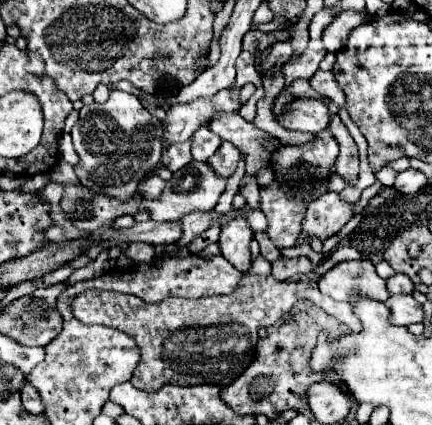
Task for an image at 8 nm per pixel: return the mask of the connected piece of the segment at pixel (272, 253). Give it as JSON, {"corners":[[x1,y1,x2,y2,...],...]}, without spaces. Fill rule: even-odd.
{"corners":[[255,233,254,239,260,247,260,254,269,262,273,263,281,257,280,250,270,241,265,233]]}

